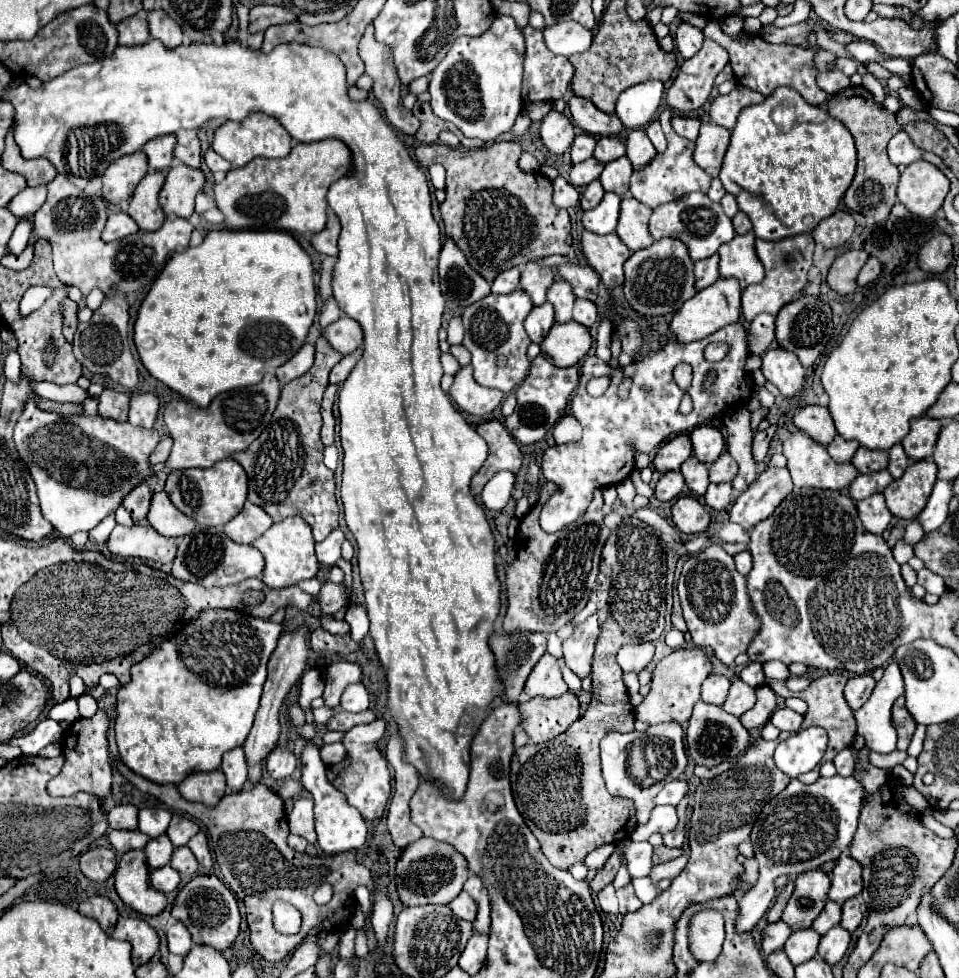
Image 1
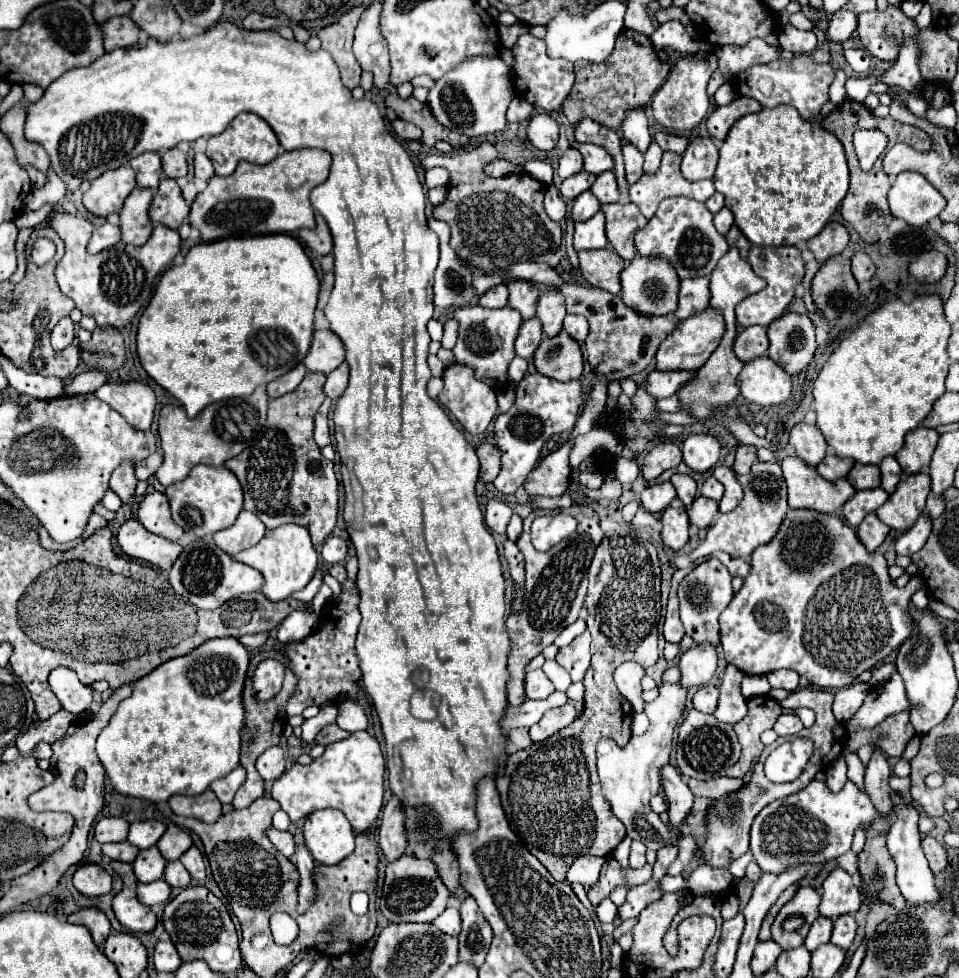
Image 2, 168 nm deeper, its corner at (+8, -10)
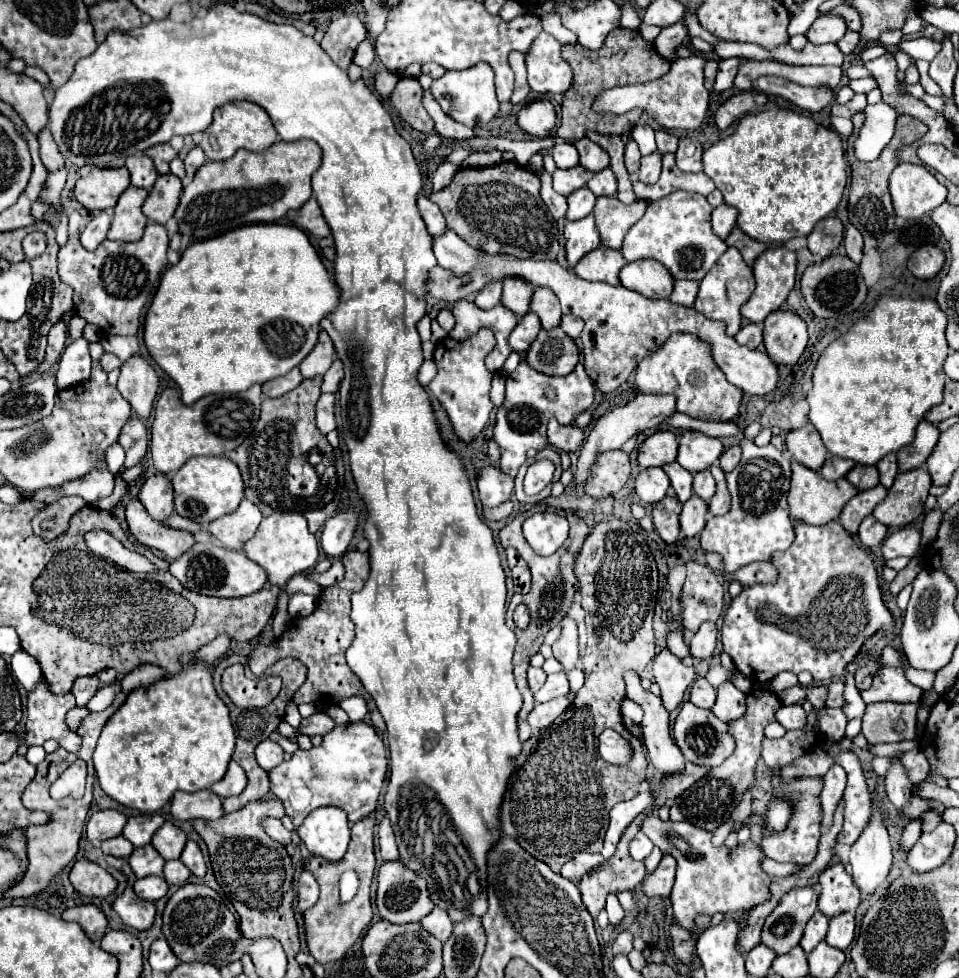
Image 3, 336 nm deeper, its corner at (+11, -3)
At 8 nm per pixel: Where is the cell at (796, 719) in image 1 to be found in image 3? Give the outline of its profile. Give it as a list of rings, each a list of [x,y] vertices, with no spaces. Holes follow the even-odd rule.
[[[788,705],[788,707],[780,707],[776,711],[776,721],[784,727],[784,729],[802,729],[806,725],[806,713],[800,705]]]

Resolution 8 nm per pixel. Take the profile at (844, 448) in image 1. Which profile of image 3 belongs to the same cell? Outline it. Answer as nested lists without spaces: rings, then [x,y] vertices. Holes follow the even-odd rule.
[[[830,455],[830,457],[824,461],[820,473],[822,473],[824,479],[836,481],[836,479],[844,477],[854,465],[856,465],[856,463],[852,463],[852,459],[836,459],[836,455]]]

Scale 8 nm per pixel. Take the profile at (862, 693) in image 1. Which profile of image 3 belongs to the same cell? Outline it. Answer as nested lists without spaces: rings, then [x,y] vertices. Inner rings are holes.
[[[836,679],[828,685],[826,707],[842,707],[844,705],[844,681]]]

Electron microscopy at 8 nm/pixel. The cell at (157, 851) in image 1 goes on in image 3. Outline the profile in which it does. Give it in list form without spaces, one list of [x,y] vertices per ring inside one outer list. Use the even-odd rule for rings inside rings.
[[[148,843],[148,847],[138,847],[128,859],[132,871],[136,877],[148,877],[148,875],[162,875],[164,859],[160,853]]]

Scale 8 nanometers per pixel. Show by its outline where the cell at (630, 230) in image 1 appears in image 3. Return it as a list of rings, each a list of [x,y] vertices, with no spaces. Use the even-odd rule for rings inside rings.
[[[598,197],[594,217],[602,245],[620,249],[628,229],[644,215],[646,208],[647,204],[642,200],[624,205],[616,197]]]

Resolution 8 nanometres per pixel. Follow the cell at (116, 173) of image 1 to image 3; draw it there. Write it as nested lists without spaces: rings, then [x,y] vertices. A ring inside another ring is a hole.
[[[92,167],[88,177],[78,179],[74,195],[86,209],[104,211],[116,205],[118,197],[128,185],[130,185],[130,175],[126,167],[120,169]]]

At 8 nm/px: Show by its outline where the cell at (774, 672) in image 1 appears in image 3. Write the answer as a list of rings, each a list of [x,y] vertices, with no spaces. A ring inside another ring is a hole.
[[[784,671],[784,673],[780,673],[780,675],[776,675],[776,679],[772,679],[772,691],[774,693],[778,693],[778,691],[784,691],[784,689],[788,689],[788,687],[794,687],[794,685],[798,685],[798,679],[796,679],[796,675],[792,673],[792,671]]]

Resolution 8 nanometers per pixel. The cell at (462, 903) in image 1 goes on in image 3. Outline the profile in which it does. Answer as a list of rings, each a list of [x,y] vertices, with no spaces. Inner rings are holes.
[[[434,907],[434,911],[428,917],[424,917],[420,923],[424,929],[428,929],[440,941],[446,941],[452,935],[454,923],[452,923],[452,919],[448,919],[446,911],[440,911],[440,907]]]

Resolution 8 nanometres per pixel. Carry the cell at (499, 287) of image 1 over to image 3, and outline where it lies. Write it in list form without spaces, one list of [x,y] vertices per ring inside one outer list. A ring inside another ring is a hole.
[[[502,281],[488,283],[488,287],[484,287],[482,291],[478,291],[474,303],[476,303],[480,309],[492,309],[494,305],[500,303],[500,295],[502,295]]]

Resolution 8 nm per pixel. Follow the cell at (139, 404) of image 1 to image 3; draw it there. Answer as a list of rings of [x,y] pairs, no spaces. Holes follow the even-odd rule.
[[[138,355],[130,357],[120,371],[118,379],[120,395],[130,403],[134,415],[142,421],[150,417],[156,391],[158,391],[158,375],[150,367],[150,363]]]

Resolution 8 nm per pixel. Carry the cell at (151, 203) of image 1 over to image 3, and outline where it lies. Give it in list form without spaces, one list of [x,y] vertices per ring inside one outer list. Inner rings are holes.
[[[128,187],[116,207],[114,207],[114,219],[108,233],[108,239],[116,241],[136,241],[144,233],[146,227],[146,215],[142,213],[142,203],[148,197],[148,191]]]

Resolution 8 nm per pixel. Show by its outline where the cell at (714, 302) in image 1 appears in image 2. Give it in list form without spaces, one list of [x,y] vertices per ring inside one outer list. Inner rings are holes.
[[[705,308],[697,316],[683,320],[677,326],[677,330],[661,342],[661,346],[655,354],[655,360],[657,360],[655,368],[661,370],[661,372],[667,372],[667,370],[697,372],[709,360],[711,352],[719,346],[721,336],[723,336],[723,318],[719,318],[719,314],[711,314],[711,310]]]

